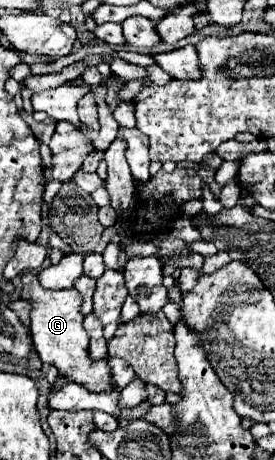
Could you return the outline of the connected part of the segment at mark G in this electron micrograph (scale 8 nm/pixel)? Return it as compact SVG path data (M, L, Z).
M25 275L23 277L23 291L21 297L31 301L31 331L33 331L33 345L39 353L43 363L51 363L57 367L59 375L67 377L67 381L79 383L85 389L93 393L111 391L113 379L111 379L111 367L107 359L93 361L89 357L89 335L83 329L83 313L81 303L83 297L77 289L61 289L61 291L49 291L43 289L37 277Z

